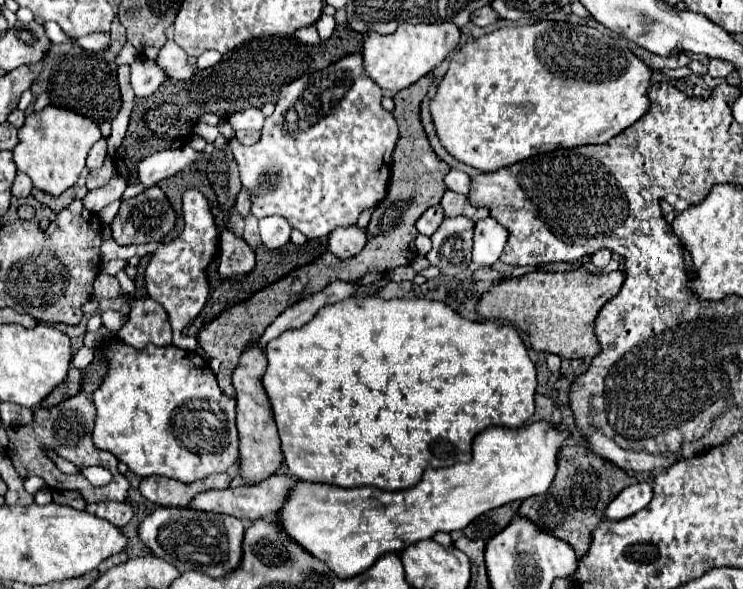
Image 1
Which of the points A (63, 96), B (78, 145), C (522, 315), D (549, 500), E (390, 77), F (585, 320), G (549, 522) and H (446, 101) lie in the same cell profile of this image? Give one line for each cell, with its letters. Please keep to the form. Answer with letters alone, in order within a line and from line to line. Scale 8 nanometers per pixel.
A
B
C F
D G
E
H

